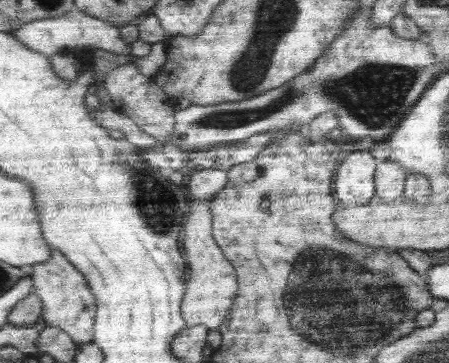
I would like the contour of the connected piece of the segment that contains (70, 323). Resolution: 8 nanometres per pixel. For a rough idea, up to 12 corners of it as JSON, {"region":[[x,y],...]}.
{"region":[[61,250],[34,267],[42,326],[94,341],[97,305]]}

